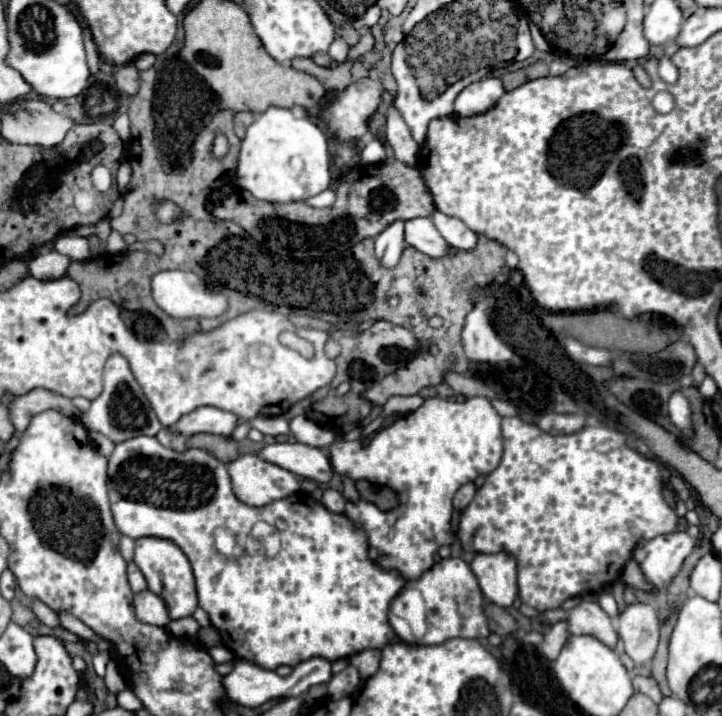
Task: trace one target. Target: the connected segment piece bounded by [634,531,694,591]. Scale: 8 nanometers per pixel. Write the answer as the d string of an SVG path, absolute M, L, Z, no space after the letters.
M686 531L654 537L652 541L636 547L634 559L638 561L646 579L664 591L666 583L680 571L684 559L692 553L694 539Z

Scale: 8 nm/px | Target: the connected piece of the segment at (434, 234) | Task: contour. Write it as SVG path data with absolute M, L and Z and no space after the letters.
M426 217L406 221L404 237L406 237L406 243L410 247L414 247L414 249L418 249L424 255L434 257L434 259L444 257L450 251L450 245L442 239L442 235L438 233L432 219L426 219Z

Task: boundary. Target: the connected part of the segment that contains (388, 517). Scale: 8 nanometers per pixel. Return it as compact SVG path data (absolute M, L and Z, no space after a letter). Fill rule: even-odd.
M434 397L378 431L368 445L354 445L350 441L334 441L330 445L334 471L354 481L368 479L392 487L398 493L400 503L392 511L376 511L376 515L354 515L354 511L348 511L350 521L364 527L370 545L380 551L378 565L382 569L396 569L406 579L418 579L434 565L438 547L452 545L452 497L464 483L498 467L502 457L500 421L502 417L486 397L472 397L464 403ZM384 441L398 441L398 447L386 451Z

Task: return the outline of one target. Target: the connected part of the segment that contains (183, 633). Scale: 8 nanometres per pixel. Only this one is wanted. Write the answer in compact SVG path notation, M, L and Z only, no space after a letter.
M193 617L174 619L169 623L168 627L166 627L166 631L168 631L170 635L173 634L175 637L182 637L182 639L194 637L194 635L198 633L198 629L200 629L200 625L198 625Z

